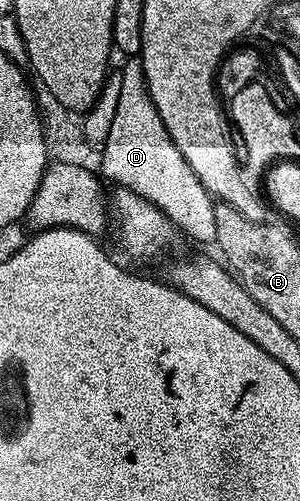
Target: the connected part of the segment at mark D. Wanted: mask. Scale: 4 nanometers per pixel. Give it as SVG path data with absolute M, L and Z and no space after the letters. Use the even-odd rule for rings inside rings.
M141 56L125 58L124 64L126 66L120 69L120 100L116 106L112 131L108 131L106 144L100 149L101 176L107 182L114 181L110 183L136 191L151 201L157 209L164 211L164 215L168 215L168 219L185 236L187 233L194 241L213 242L216 235L215 198L202 186L192 167L188 167L184 155L176 151L176 143L172 143L164 127L164 119L160 119L160 111L156 111L156 103L152 103Z

